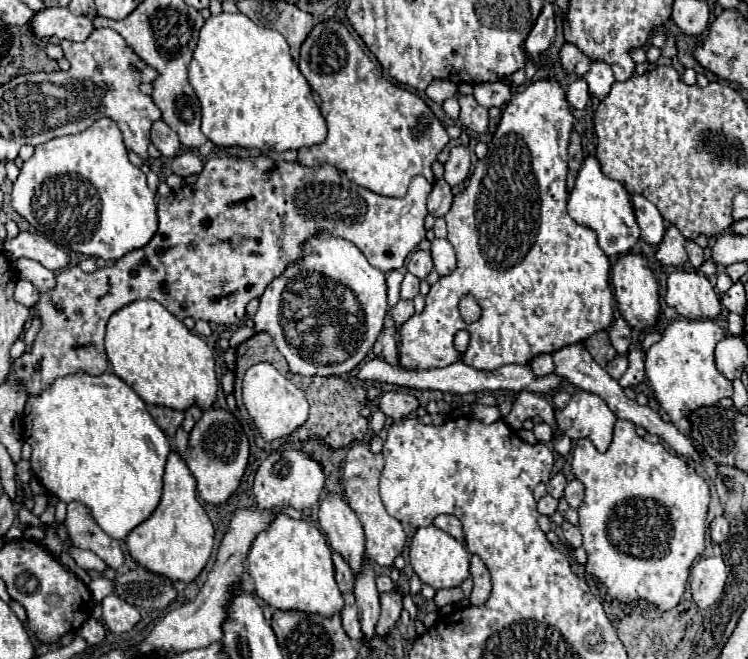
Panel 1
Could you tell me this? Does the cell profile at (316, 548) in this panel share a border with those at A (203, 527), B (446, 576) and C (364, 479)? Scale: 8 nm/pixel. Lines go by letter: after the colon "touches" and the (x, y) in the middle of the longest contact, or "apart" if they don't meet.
A: apart
B: apart
C: apart

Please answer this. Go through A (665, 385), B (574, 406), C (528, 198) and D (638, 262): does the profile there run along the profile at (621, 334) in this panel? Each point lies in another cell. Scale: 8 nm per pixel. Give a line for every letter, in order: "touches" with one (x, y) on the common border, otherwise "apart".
A: apart
B: apart
C: touches (612, 322)
D: touches (627, 322)

